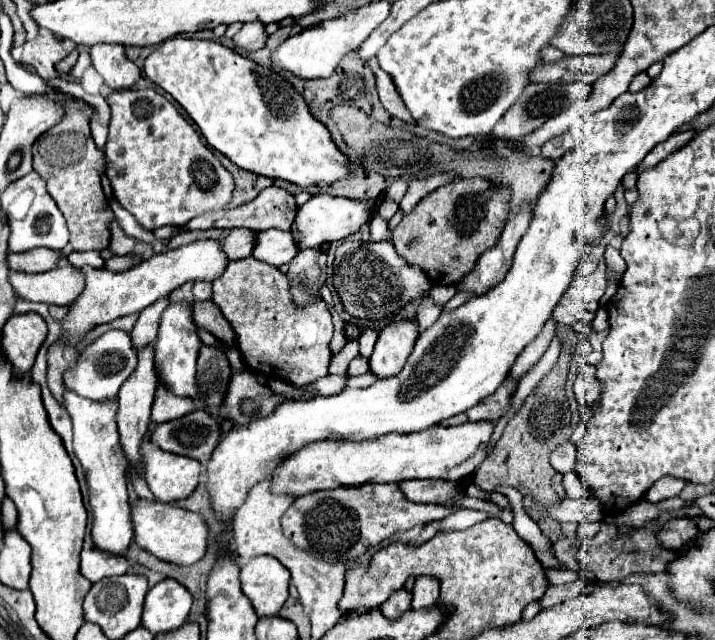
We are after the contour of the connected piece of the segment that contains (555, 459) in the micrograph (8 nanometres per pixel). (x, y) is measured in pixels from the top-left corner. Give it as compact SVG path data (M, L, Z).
M565 442L565 444L559 444L551 456L551 466L559 472L559 474L565 474L565 472L571 472L575 470L575 444L571 442Z

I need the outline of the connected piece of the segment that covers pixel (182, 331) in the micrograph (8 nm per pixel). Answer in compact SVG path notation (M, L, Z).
M177 302L167 306L167 310L161 316L159 336L155 340L155 370L159 374L159 380L175 394L199 400L201 408L207 408L203 400L199 398L199 386L195 380L195 364L197 354L201 348L201 340L197 336L197 326L191 316L191 302Z

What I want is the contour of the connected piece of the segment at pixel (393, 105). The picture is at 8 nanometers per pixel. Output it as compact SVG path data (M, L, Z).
M375 56L369 58L367 64L369 64L369 68L373 70L373 74L375 74L375 78L377 78L377 92L379 92L379 98L381 98L383 108L385 108L391 116L397 116L397 118L401 118L401 120L407 122L407 124L415 124L415 120L411 120L411 116L407 114L407 108L403 106L403 100L399 98L399 92L395 90L395 84L391 82L391 76L387 76L387 74L379 68L377 58L375 58Z

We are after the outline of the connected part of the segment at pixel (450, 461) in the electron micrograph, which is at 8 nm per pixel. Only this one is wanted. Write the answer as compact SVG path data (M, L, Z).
M465 422L459 426L431 426L419 434L389 434L367 442L315 442L307 450L299 450L295 458L287 458L275 470L275 490L303 496L315 490L329 490L339 486L399 483L413 478L457 482L475 472L487 458L487 448L493 434L493 422Z

